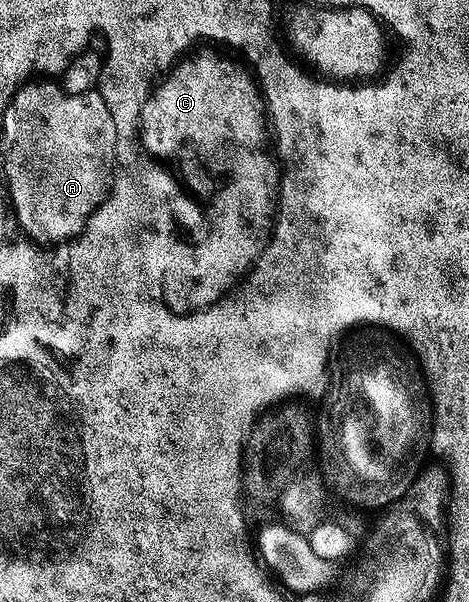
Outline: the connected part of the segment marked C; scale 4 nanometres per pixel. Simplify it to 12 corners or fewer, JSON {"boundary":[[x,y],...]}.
{"boundary":[[187,54],[118,124],[162,175],[156,278],[191,315],[272,230],[255,80]]}

